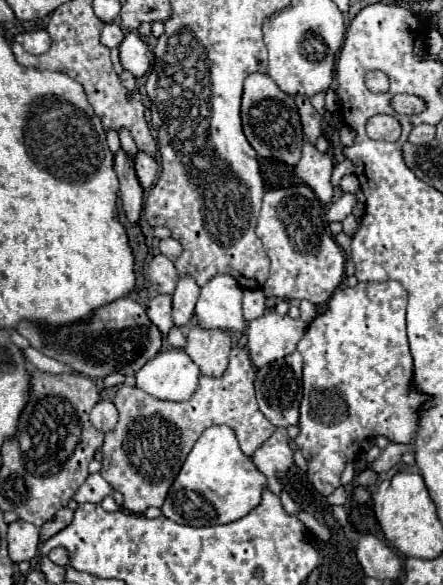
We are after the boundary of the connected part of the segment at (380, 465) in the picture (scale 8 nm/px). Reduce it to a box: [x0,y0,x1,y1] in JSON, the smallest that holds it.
[371,442,413,474]

